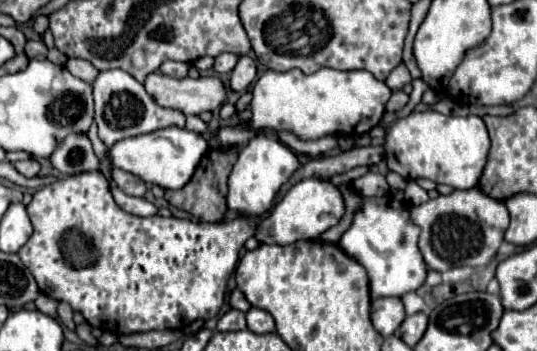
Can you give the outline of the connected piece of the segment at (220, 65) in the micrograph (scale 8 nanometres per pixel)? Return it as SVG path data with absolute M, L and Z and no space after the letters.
M219 54L217 58L215 58L215 66L213 66L213 70L217 72L217 74L229 74L233 68L235 68L235 64L237 64L237 60L239 60L239 56L235 56L235 54Z

